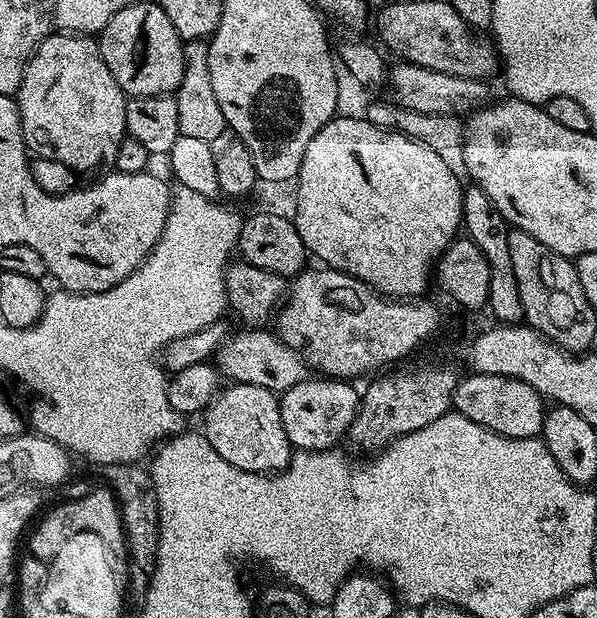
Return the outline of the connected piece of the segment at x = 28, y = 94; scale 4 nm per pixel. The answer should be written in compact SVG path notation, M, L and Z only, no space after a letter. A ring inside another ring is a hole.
M54 33L41 41L24 67L16 100L22 138L27 150L35 158L47 157L50 161L59 161L64 168L71 169L74 173L94 173L93 175L101 174L113 166L116 151L120 151L120 143L126 136L128 97L116 83L112 71L108 71L108 63L104 63L98 42L93 36Z

